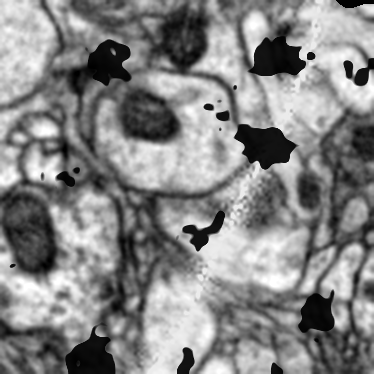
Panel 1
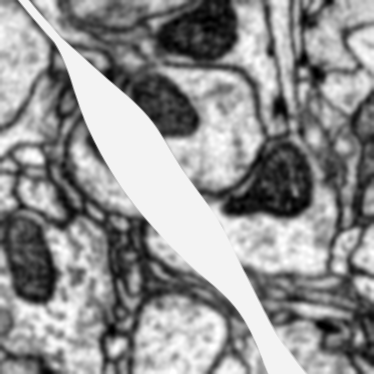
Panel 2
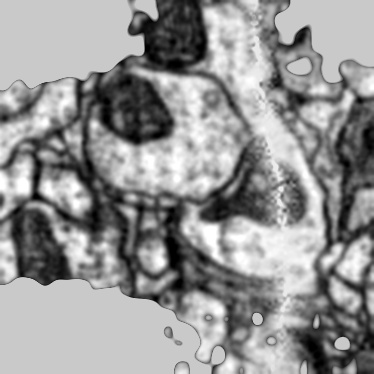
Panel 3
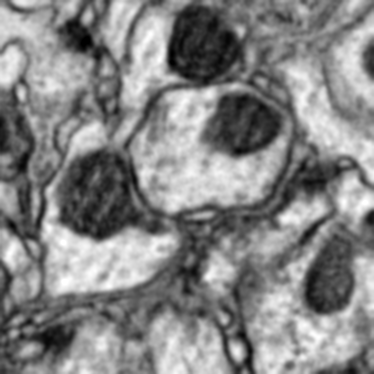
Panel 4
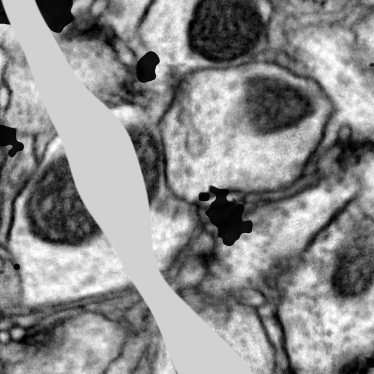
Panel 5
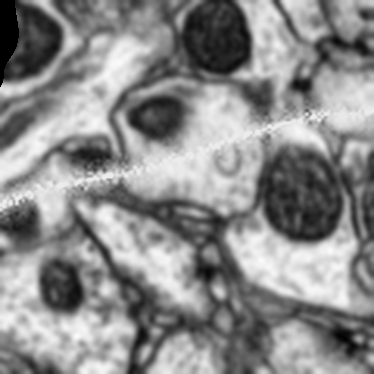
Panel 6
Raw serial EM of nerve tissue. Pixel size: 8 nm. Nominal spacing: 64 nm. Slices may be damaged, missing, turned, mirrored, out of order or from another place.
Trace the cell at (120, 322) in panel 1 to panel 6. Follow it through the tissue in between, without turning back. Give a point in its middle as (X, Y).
(142, 354)

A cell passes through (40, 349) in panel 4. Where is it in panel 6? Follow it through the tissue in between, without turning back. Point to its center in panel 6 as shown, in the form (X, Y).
(372, 358)

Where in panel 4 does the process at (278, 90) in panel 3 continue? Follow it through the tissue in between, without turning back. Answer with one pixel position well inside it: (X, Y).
(89, 102)

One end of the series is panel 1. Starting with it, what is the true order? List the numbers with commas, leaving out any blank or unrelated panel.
1, 2, 3, 4, 5, 6

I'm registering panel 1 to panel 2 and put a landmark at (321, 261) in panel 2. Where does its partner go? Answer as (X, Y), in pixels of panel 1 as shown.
(291, 280)

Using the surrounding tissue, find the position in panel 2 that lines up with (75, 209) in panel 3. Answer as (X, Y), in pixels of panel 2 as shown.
(63, 224)

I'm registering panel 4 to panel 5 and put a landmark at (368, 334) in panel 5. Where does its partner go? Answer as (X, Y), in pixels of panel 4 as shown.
(345, 352)

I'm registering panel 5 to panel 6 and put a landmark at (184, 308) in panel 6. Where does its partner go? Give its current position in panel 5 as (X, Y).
(234, 290)

